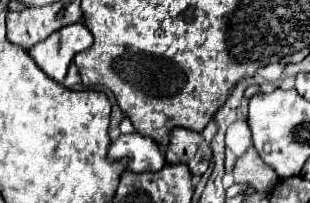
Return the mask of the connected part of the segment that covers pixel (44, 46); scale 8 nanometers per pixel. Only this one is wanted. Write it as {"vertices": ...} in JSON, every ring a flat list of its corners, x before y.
{"vertices":[[78,22,50,34,50,38,42,40,38,46,34,46,34,50,30,50,30,56,52,80,64,82,72,58,90,46,92,34,82,22]]}

